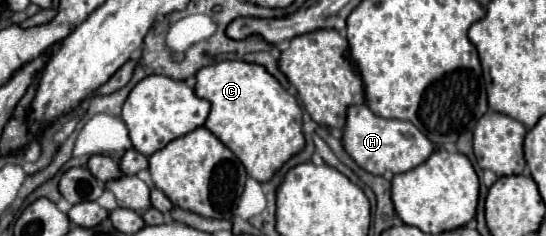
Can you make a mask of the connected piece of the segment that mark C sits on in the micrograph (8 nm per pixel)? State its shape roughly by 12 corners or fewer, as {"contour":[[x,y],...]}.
{"contour":[[266,67],[198,71],[210,129],[256,181],[306,145],[302,107]]}

